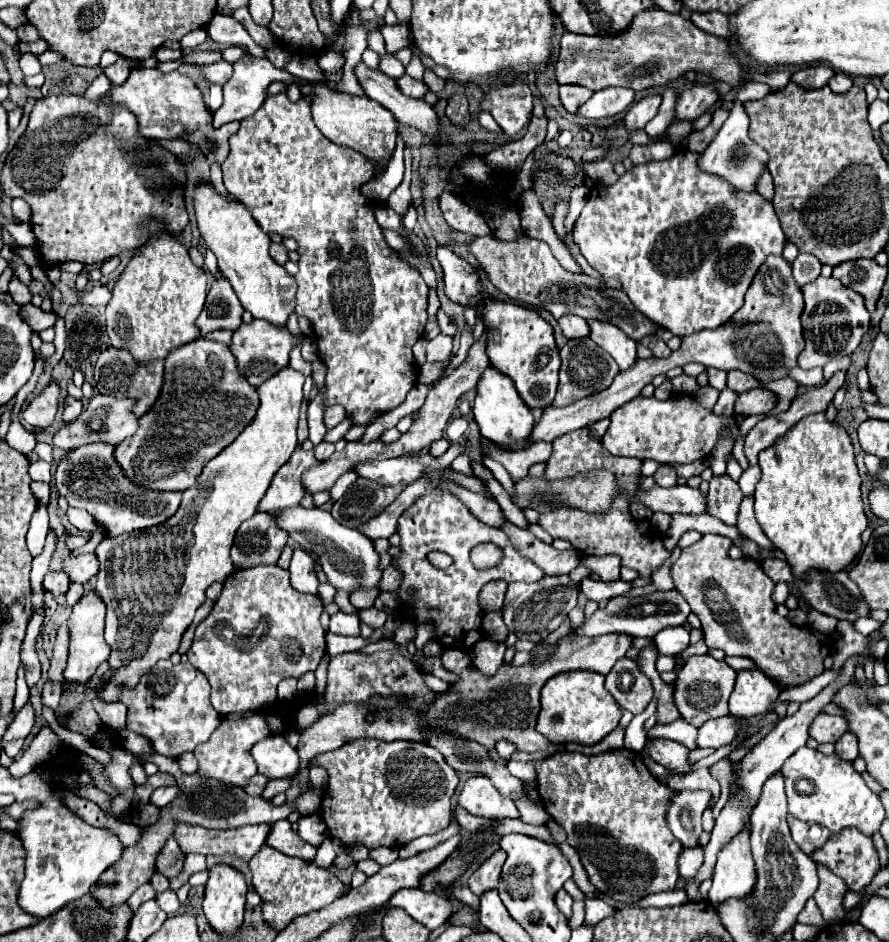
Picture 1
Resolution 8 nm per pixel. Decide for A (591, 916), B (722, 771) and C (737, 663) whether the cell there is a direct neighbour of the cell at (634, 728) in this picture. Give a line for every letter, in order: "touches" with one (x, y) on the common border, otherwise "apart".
A: apart
B: apart
C: apart

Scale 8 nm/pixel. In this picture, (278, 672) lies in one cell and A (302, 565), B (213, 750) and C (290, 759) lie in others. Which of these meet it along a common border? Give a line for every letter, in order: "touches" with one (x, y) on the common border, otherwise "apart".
A: touches (295, 588)
B: touches (245, 711)
C: apart

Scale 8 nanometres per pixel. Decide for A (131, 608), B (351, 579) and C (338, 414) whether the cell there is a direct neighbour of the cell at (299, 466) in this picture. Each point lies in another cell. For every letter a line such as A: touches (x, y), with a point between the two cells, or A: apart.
A: touches (273, 477)
B: touches (284, 507)
C: apart

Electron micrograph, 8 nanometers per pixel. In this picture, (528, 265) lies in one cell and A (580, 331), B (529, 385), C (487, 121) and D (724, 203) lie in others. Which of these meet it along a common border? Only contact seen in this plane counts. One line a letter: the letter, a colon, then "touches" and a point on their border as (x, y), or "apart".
A: touches (572, 314)
B: touches (519, 304)
C: apart
D: touches (638, 309)

